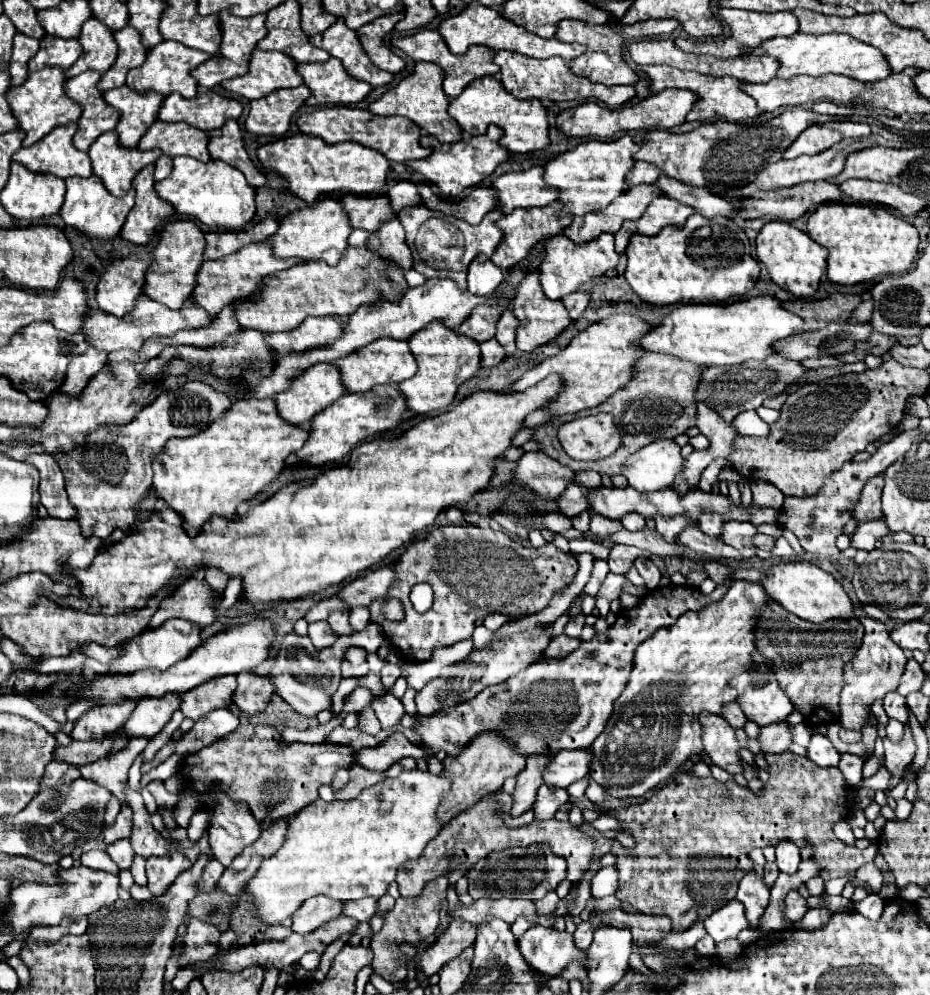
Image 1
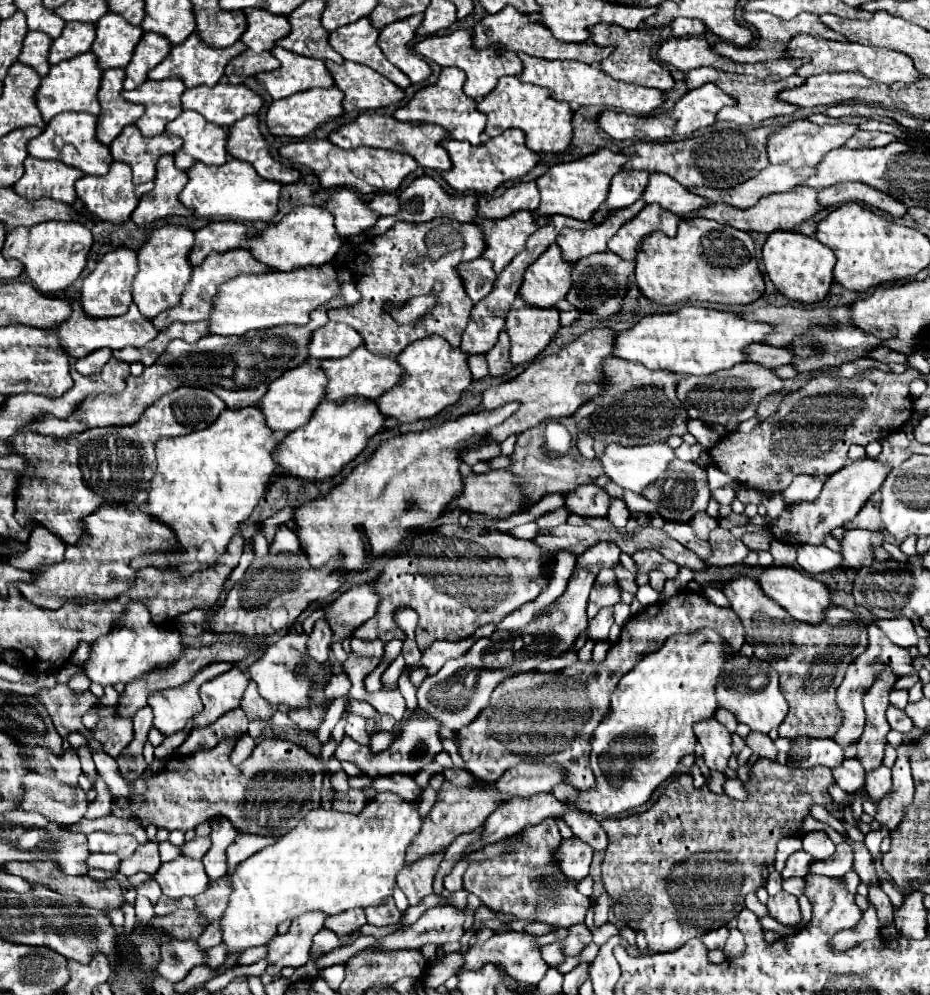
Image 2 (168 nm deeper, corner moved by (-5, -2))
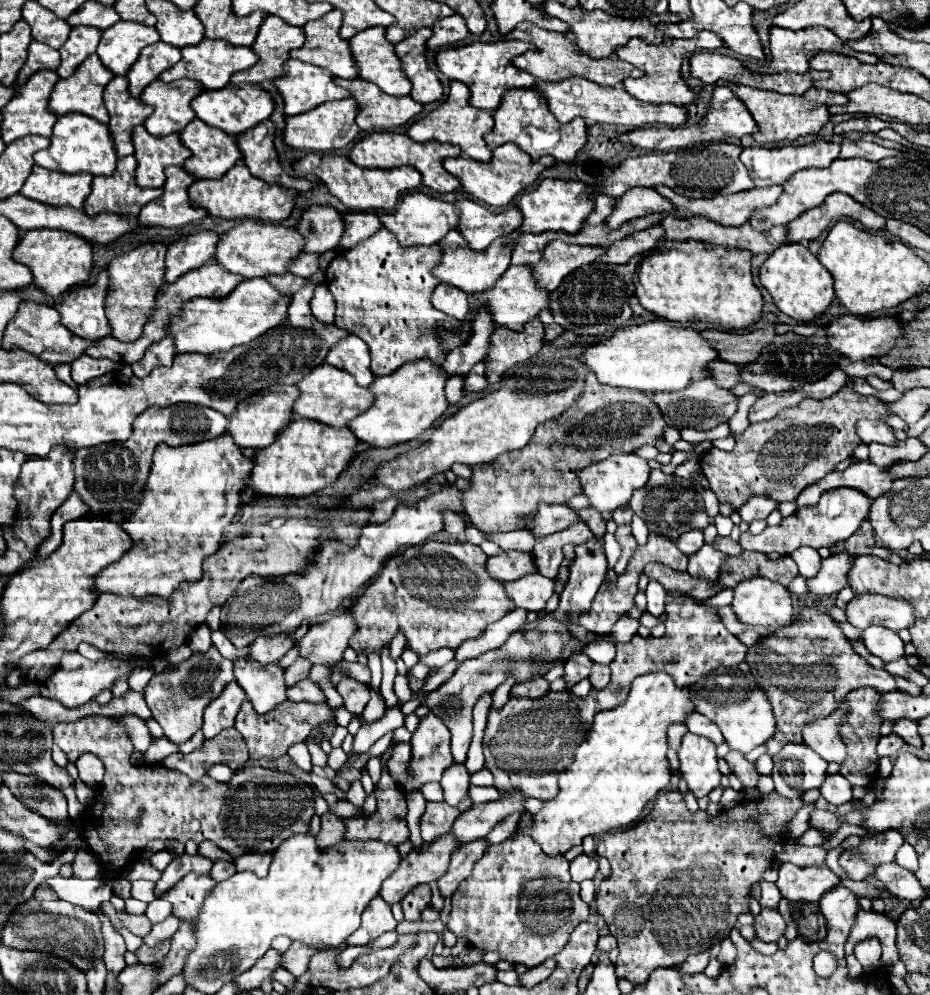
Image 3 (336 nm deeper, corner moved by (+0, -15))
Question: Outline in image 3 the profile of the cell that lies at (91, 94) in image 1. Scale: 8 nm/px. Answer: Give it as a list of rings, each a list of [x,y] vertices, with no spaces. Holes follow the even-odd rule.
[[[115,76],[105,88],[105,106],[109,110],[111,136],[115,140],[117,158],[129,156],[135,152],[131,134],[137,124],[143,124],[147,116],[153,112],[153,106],[133,98],[129,94],[127,76]]]

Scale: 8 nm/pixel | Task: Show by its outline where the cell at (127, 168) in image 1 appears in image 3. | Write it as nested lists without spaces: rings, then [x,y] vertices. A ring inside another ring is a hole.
[[[137,126],[133,130],[133,144],[135,144],[135,158],[139,162],[137,166],[137,184],[141,188],[159,188],[165,184],[163,170],[171,164],[183,166],[183,162],[191,156],[191,150],[183,146],[179,134],[167,134],[167,136],[153,136],[145,130],[145,126]]]

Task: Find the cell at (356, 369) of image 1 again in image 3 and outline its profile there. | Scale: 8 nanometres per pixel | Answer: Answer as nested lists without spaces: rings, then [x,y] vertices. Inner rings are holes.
[[[321,364],[313,368],[313,372],[309,372],[301,380],[301,384],[297,384],[297,388],[299,388],[299,398],[293,404],[293,412],[301,418],[317,420],[333,428],[347,426],[349,418],[355,418],[357,414],[365,412],[369,404],[373,402],[373,394],[367,388],[361,388],[359,384],[355,384],[349,372],[341,372],[339,368],[333,368],[331,364]]]

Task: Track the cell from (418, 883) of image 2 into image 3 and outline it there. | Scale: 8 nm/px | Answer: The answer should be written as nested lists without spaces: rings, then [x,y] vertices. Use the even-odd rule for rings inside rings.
[[[421,884],[417,888],[413,888],[413,892],[409,892],[409,896],[405,896],[405,900],[401,900],[403,912],[405,912],[405,920],[413,922],[421,918],[421,912],[431,904],[431,888],[427,884]]]

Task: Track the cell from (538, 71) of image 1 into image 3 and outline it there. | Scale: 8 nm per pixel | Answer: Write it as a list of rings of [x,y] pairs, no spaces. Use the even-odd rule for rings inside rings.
[[[573,78],[573,80],[563,80],[561,84],[537,84],[537,90],[541,90],[547,100],[549,100],[549,110],[553,116],[565,124],[571,122],[573,116],[585,118],[585,122],[591,124],[623,124],[631,128],[641,128],[649,124],[667,124],[667,126],[683,126],[687,122],[687,110],[675,104],[647,104],[637,98],[633,98],[623,86],[597,86],[593,82]]]

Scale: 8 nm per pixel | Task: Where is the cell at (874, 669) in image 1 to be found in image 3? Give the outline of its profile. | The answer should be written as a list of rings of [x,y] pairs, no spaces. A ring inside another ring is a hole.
[[[845,700],[841,702],[841,708],[821,720],[813,720],[803,726],[803,742],[811,746],[823,760],[837,762],[845,760],[845,744],[841,744],[841,736],[837,736],[837,720],[845,716]]]

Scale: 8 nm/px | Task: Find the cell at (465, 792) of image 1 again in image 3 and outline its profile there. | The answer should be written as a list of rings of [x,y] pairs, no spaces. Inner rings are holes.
[[[443,834],[435,842],[423,844],[419,850],[409,852],[401,860],[399,868],[383,882],[379,896],[393,906],[395,902],[401,902],[403,896],[407,896],[415,886],[439,880],[445,874],[455,848],[457,844],[453,836]]]

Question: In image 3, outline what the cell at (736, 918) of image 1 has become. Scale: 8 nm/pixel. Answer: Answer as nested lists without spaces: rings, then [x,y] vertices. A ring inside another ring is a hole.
[[[709,952],[693,954],[693,956],[689,956],[683,964],[679,964],[677,970],[679,970],[681,974],[699,974],[699,972],[705,970],[705,966],[707,966],[707,962],[709,962],[709,956],[711,956]]]

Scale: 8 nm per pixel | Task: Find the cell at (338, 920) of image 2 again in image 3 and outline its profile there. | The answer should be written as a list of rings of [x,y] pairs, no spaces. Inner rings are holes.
[[[293,942],[291,948],[285,954],[281,954],[279,966],[289,970],[295,978],[299,978],[307,970],[307,964],[309,964],[311,956],[313,956],[313,952],[309,952],[309,948],[305,948],[303,944]]]

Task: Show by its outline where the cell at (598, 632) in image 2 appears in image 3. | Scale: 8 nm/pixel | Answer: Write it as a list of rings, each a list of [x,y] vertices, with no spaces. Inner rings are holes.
[[[577,654],[573,656],[567,664],[565,664],[565,672],[563,672],[563,680],[567,684],[567,690],[571,690],[577,682],[581,682],[583,678],[589,678],[591,674],[591,666],[593,662],[589,660],[587,654]]]

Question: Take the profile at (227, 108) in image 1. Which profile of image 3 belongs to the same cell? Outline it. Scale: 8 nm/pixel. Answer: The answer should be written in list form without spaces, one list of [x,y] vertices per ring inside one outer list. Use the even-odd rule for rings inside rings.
[[[243,84],[243,86],[225,86],[221,90],[205,90],[201,92],[195,100],[193,100],[193,110],[197,114],[197,118],[201,118],[205,124],[215,126],[225,130],[227,134],[243,134],[249,128],[257,126],[259,122],[267,120],[273,110],[275,110],[275,102],[273,96],[269,92],[265,92],[259,84]]]

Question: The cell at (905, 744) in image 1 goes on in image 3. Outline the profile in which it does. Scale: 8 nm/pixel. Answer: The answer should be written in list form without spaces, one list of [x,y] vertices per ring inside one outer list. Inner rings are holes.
[[[897,830],[881,832],[881,836],[865,836],[857,850],[845,850],[839,864],[851,880],[865,880],[885,862],[895,862],[895,854],[903,844],[903,836]]]

